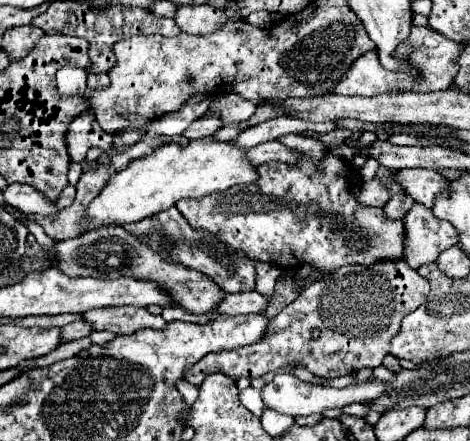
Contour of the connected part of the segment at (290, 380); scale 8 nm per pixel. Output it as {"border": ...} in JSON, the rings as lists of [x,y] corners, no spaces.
{"border":[[[276,373],[274,379],[262,387],[262,401],[264,401],[266,409],[298,417],[298,415],[322,413],[326,409],[342,409],[342,407],[352,405],[352,403],[372,403],[388,391],[390,391],[390,387],[388,387],[386,381],[370,381],[368,379],[368,381],[362,381],[362,383],[356,383],[356,385],[336,389],[336,387],[312,385],[312,383],[300,381],[294,373]]]}

